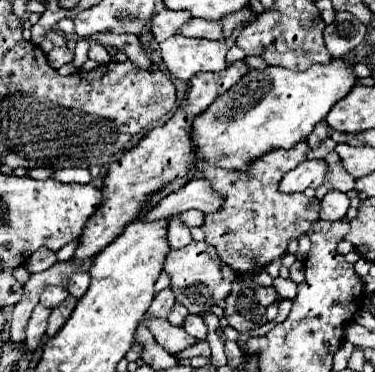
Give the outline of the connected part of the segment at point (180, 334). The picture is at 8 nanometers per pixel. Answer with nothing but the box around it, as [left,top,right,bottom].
[144,318,196,354]

